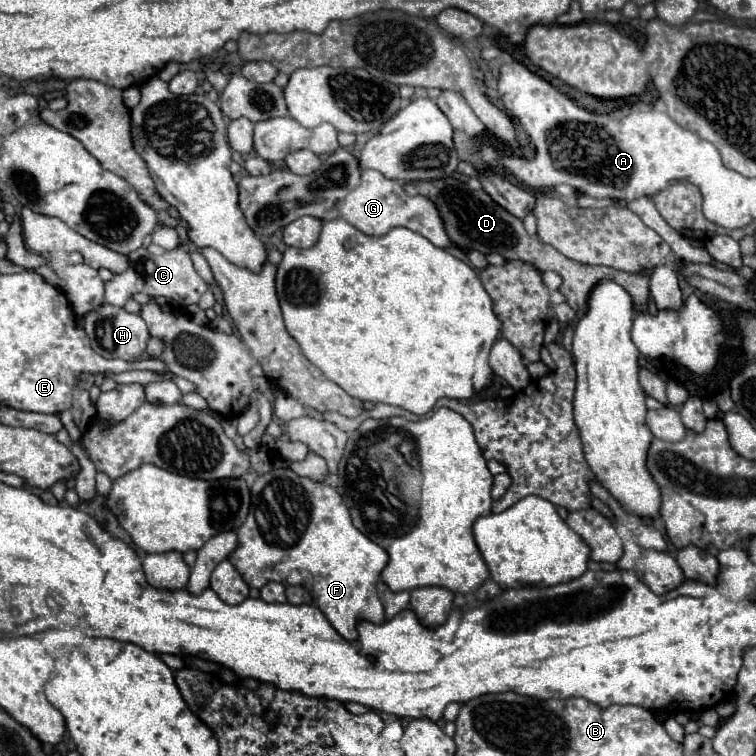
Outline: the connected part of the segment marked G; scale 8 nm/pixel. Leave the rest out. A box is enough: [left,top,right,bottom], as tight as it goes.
[339,170,451,248]

